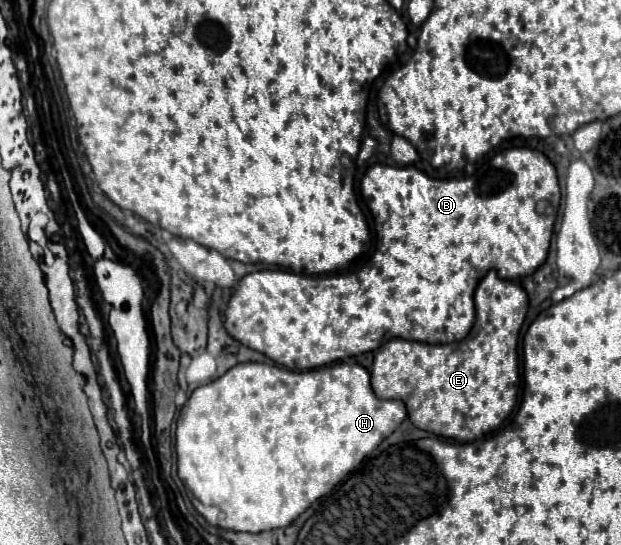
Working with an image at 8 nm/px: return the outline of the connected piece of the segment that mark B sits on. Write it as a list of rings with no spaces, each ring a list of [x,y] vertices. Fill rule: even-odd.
[[[511,148],[505,150],[497,156],[493,156],[487,164],[483,164],[481,168],[477,168],[477,172],[473,172],[471,176],[463,176],[463,178],[453,178],[459,180],[449,182],[449,180],[437,180],[431,178],[427,174],[423,174],[421,170],[417,170],[415,166],[385,166],[385,164],[375,164],[367,170],[367,174],[361,180],[361,196],[373,216],[375,222],[375,240],[377,240],[377,250],[373,252],[371,260],[367,266],[363,266],[359,272],[353,274],[321,274],[321,276],[303,276],[303,274],[293,274],[287,270],[259,270],[259,272],[249,272],[245,274],[229,302],[227,302],[227,310],[225,310],[225,330],[229,332],[229,336],[233,336],[237,342],[245,344],[247,348],[253,348],[265,356],[269,356],[273,362],[278,365],[285,366],[289,370],[311,370],[311,368],[321,368],[327,366],[331,362],[349,358],[349,356],[357,356],[363,352],[371,352],[377,350],[381,344],[393,340],[393,338],[405,338],[405,340],[417,340],[417,342],[427,342],[427,344],[449,344],[449,342],[459,342],[463,340],[475,320],[475,304],[473,304],[473,292],[477,282],[491,270],[495,268],[497,274],[501,278],[519,278],[525,276],[533,270],[537,270],[545,258],[547,258],[547,250],[549,250],[549,240],[551,240],[551,232],[553,232],[553,224],[555,224],[555,216],[557,216],[557,208],[559,208],[559,184],[557,184],[557,174],[553,164],[545,158],[545,154],[531,150],[531,148]]]

